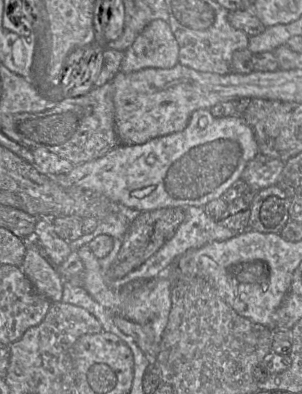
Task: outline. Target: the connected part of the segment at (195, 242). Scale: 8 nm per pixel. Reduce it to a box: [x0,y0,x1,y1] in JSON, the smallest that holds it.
[108,206,238,291]

